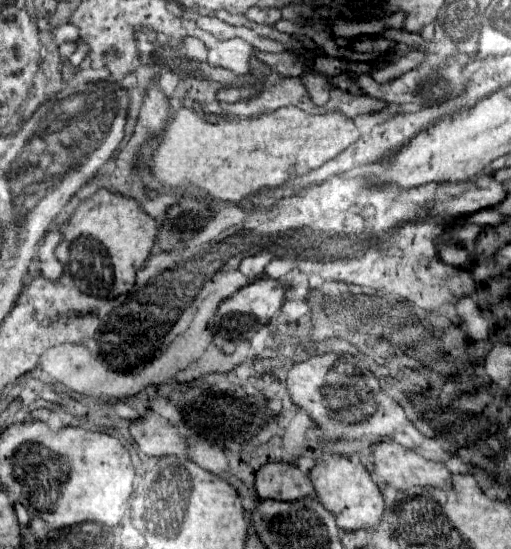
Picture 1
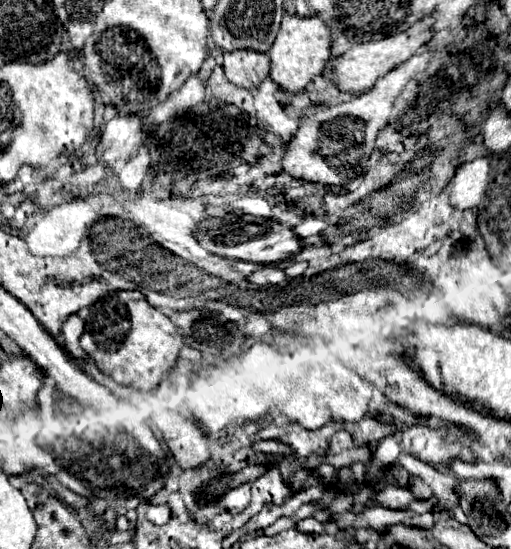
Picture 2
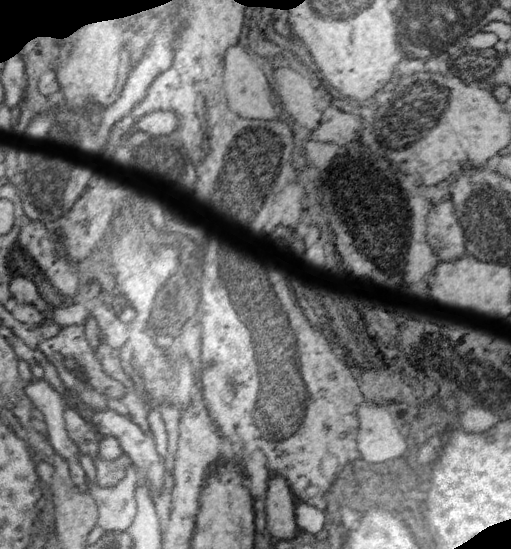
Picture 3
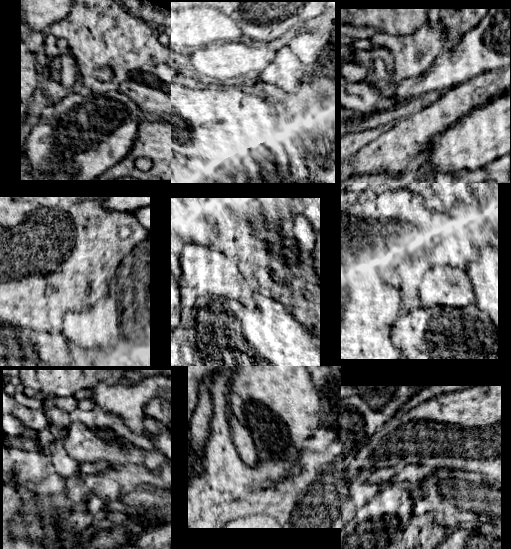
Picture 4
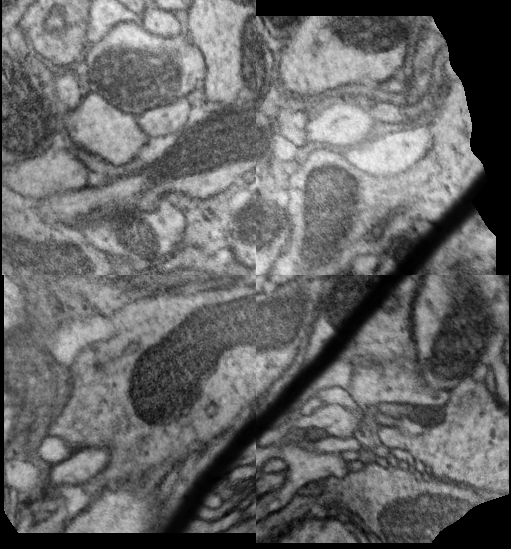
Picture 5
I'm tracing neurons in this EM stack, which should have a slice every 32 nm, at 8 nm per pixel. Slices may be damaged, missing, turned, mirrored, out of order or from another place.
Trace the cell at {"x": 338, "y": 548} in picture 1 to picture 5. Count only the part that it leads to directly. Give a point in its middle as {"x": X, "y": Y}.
{"x": 143, "y": 73}

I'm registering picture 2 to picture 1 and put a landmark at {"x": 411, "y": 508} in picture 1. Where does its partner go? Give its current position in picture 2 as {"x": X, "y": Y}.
{"x": 368, "y": 20}

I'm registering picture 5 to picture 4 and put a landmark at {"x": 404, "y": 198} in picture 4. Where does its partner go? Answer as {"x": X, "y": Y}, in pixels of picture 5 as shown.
{"x": 204, "y": 189}

